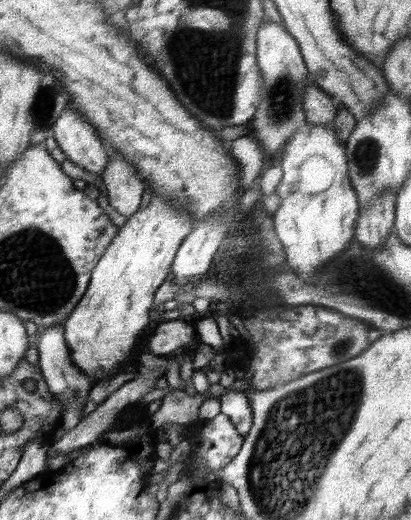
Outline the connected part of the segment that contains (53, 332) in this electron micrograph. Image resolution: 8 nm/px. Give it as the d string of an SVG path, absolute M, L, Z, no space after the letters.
M54 323L45 327L38 342L38 365L40 366L40 373L43 374L50 388L50 392L64 406L64 429L69 431L76 427L80 423L80 420L82 420L82 412L94 383L84 374L84 371L80 367L76 367L72 363L70 351L68 351L65 342L63 323Z

